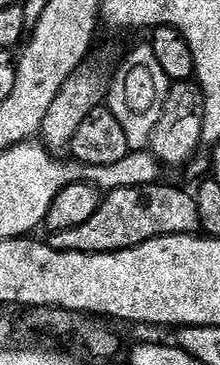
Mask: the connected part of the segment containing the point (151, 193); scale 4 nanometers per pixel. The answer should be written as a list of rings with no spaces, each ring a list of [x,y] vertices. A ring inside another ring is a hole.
[[[156,182],[129,186],[106,193],[99,201],[97,214],[81,226],[54,233],[49,243],[59,252],[120,252],[158,236],[190,236],[200,231],[198,204],[191,192]]]

